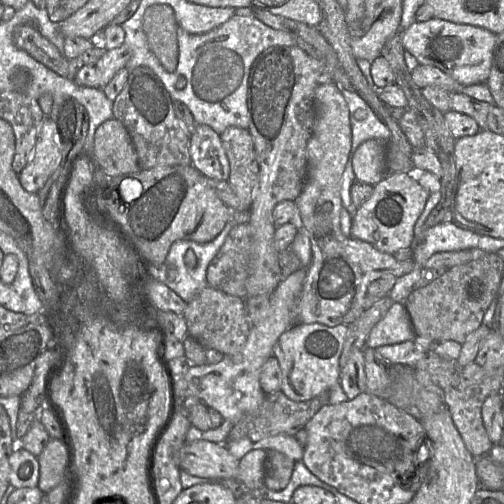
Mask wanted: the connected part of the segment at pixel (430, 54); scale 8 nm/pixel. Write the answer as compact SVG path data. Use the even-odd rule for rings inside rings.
M433 17L426 22L415 21L412 23L402 31L401 40L404 50L411 53L419 64L434 66L464 86L486 83L489 77L496 35L487 29Z

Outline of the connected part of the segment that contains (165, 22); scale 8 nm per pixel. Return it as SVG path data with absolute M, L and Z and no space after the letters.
M153 4L143 15L143 31L149 49L164 69L174 72L178 64L177 31L174 10L167 4Z

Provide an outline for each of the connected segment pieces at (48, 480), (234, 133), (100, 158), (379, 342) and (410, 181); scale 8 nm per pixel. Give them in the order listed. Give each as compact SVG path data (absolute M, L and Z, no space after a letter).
M62 436L50 439L37 457L39 463L38 488L48 493L62 481L65 481L65 466L69 449Z
M231 126L220 134L230 164L229 183L237 196L235 210L250 210L259 182L259 163L248 129Z
M116 118L104 121L95 131L93 154L106 177L138 172L138 155L125 126Z
M394 302L385 316L372 328L366 346L375 349L383 345L398 344L412 339L415 334L405 305Z
M415 169L414 173L387 174L374 186L371 196L354 212L351 237L391 255L401 249L410 248L415 224L429 196L430 192L419 184Z

